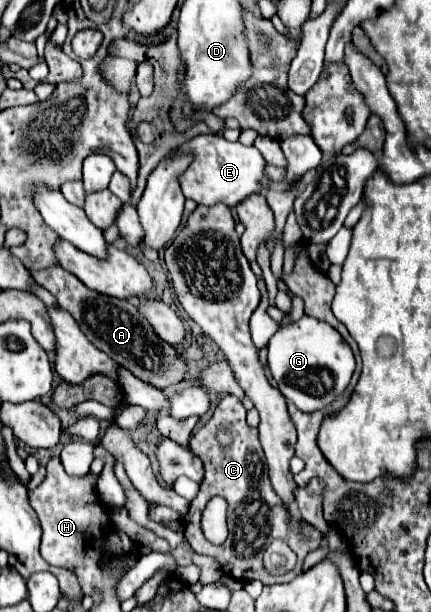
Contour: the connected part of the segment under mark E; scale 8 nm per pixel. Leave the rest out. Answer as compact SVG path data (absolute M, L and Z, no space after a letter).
M197 135L185 145L177 147L177 155L193 155L191 165L179 177L183 195L193 199L199 205L215 205L225 203L235 207L239 201L249 197L251 193L259 193L263 187L269 187L269 179L263 175L265 159L255 147L245 147L239 141L231 143L221 135Z

